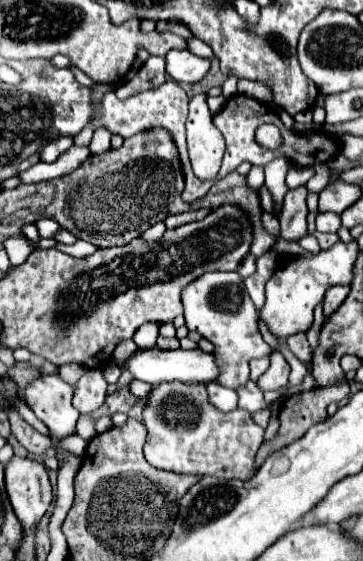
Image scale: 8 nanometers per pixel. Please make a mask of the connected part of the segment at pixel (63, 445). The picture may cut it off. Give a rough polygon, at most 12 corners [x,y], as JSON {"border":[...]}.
{"border":[[78,434],[64,438],[58,445],[78,456],[85,453],[87,442]]}

